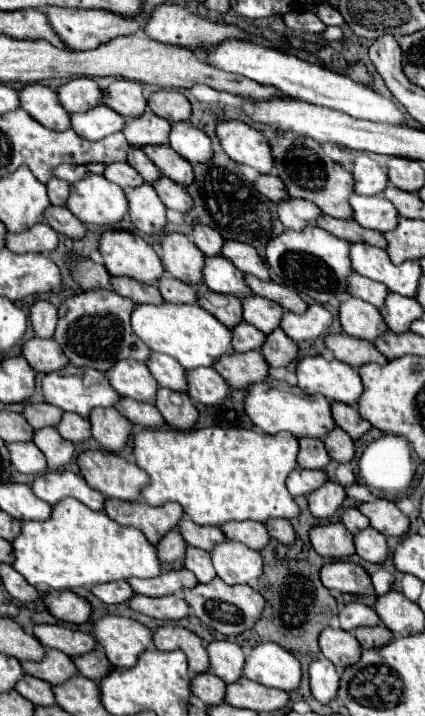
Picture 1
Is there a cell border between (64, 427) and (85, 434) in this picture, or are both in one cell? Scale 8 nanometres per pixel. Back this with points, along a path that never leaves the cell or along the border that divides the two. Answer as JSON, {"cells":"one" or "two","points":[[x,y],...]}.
{"cells":"one","points":[[65,428]]}

